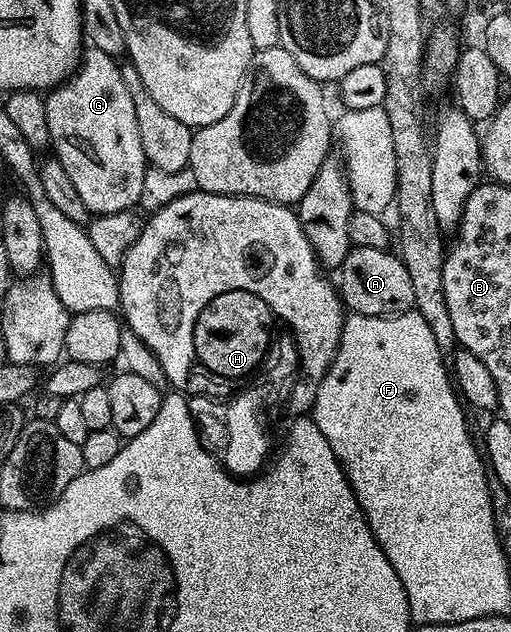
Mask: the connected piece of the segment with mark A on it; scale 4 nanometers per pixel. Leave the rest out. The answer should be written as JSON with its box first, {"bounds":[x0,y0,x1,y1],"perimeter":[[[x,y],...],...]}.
{"bounds":[337,246,415,316],"perimeter":[[[368,246],[352,247],[345,262],[337,270],[337,291],[351,312],[366,316],[400,316],[415,307],[413,281],[402,259],[394,251]]]}

